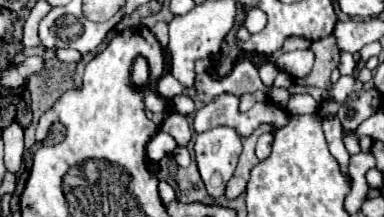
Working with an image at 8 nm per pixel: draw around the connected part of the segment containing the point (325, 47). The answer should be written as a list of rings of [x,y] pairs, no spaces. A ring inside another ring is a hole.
[[[328,36],[328,38],[316,40],[316,42],[312,42],[310,48],[312,48],[312,52],[316,56],[314,70],[312,70],[310,76],[306,76],[304,80],[296,80],[296,82],[300,82],[300,84],[312,84],[312,86],[328,90],[330,74],[332,74],[332,70],[340,62],[340,50],[336,46],[336,38]]]

